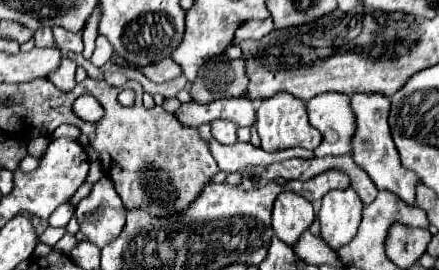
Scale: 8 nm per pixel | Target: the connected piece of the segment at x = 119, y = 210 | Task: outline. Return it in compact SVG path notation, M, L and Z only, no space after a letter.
M97 182L75 210L81 234L95 246L111 244L125 228L127 210L111 182Z

